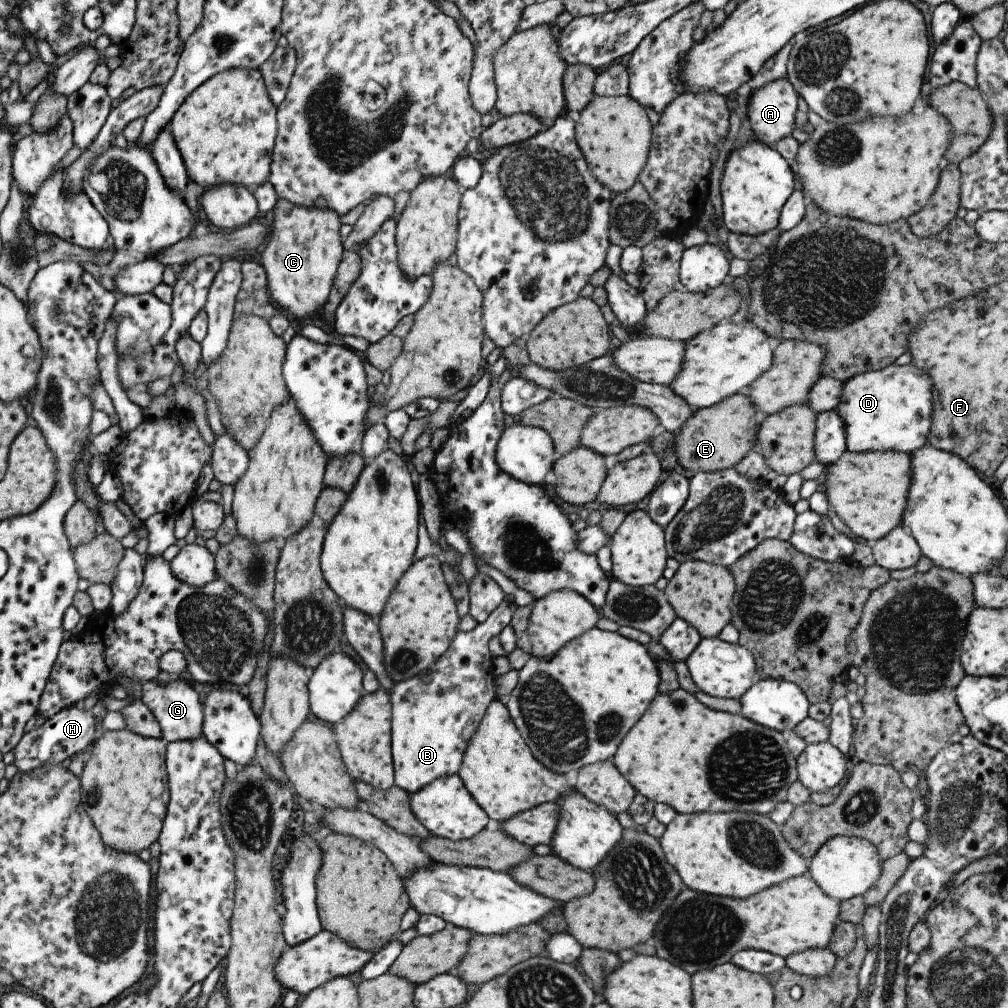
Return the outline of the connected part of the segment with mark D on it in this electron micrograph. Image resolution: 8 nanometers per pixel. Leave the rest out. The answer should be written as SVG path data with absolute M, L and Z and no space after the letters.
M911 364L887 365L879 370L860 372L844 381L834 411L843 421L846 450L852 453L897 451L909 454L925 445L931 424L933 393L930 388L930 378Z

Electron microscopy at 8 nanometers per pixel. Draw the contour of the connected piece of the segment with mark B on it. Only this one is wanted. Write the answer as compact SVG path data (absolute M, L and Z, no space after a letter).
M504 595L504 599L482 623L477 623L469 632L457 631L447 650L425 671L392 684L388 695L391 703L390 753L394 772L393 785L398 786L407 794L418 791L432 780L454 775L458 771L470 736L482 719L487 705L496 698L493 690L495 679L492 671L493 663L491 663L493 658L487 649L487 640L491 636L498 635L500 630L510 623L515 607L513 597Z

